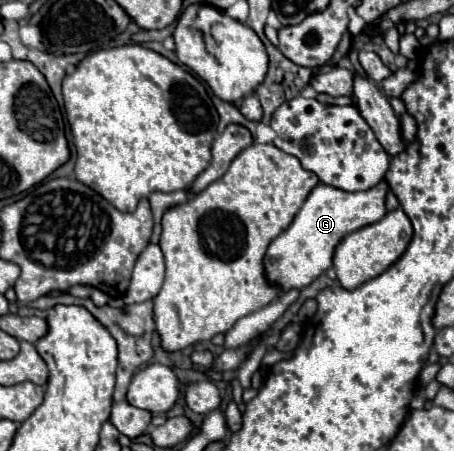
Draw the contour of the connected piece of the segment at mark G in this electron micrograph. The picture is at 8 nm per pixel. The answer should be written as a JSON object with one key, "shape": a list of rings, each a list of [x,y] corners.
{"shape":[[[380,180],[374,188],[364,192],[346,192],[334,186],[318,184],[306,202],[302,204],[300,212],[292,220],[292,224],[270,242],[266,252],[266,276],[270,284],[278,284],[282,290],[290,288],[304,288],[320,274],[324,274],[332,266],[332,256],[338,242],[368,224],[378,222],[386,214],[386,194],[388,184]]]}

